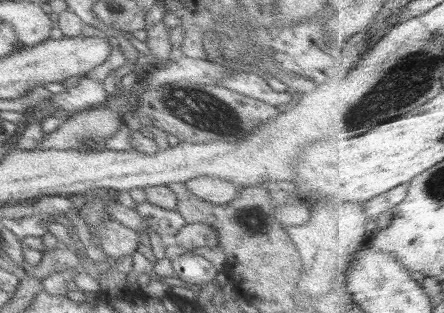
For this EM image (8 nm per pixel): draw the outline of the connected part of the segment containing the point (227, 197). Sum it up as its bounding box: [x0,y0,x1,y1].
[182,176,241,205]

